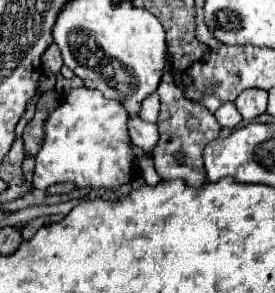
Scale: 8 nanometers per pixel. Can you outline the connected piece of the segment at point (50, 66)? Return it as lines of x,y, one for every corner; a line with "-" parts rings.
50,44
48,50
42,54
42,66
46,72
54,72
58,74
60,68
62,68
62,56
60,56
60,50
56,48
56,44

